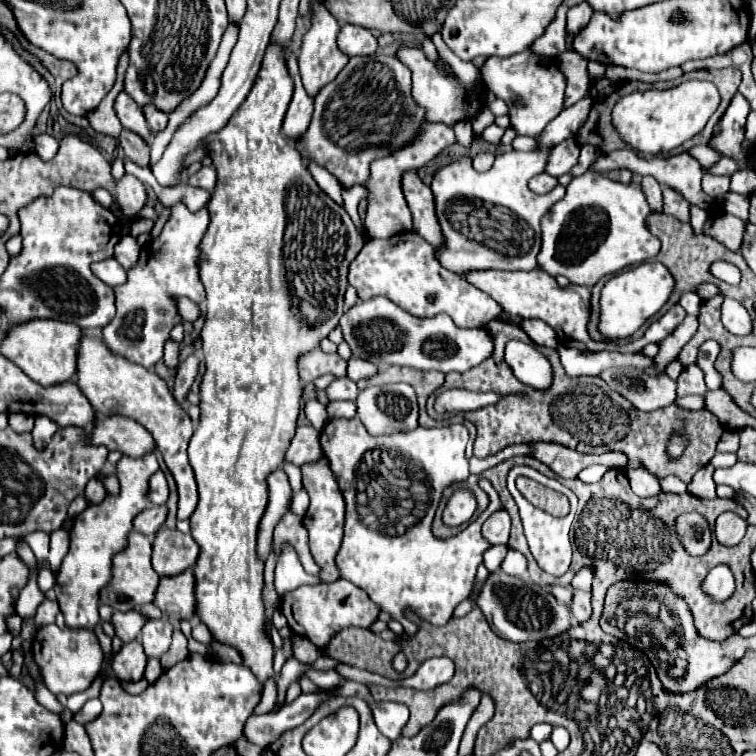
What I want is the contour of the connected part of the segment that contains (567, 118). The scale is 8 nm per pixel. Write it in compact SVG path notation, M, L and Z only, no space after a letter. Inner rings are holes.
M584 98L580 102L576 102L574 106L562 110L538 136L538 148L536 150L530 150L530 152L516 152L516 150L510 150L510 152L504 152L504 154L498 154L492 168L484 174L476 172L470 164L468 158L462 158L454 164L448 164L444 168L440 168L436 174L434 174L434 180L432 180L432 194L434 194L434 202L436 202L436 216L438 216L438 222L440 222L440 228L442 228L442 236L444 236L444 248L442 250L436 250L436 260L452 270L452 272L466 272L466 270L534 270L538 268L536 264L536 256L540 252L540 218L564 196L564 186L558 186L554 188L552 192L548 194L534 194L530 192L528 188L528 180L540 172L544 172L544 166L548 162L548 156L550 156L550 150L554 146L558 146L560 142L564 142L566 138L574 136L580 128L580 124L588 118L588 112L590 112L590 106L592 106L592 100L590 98Z

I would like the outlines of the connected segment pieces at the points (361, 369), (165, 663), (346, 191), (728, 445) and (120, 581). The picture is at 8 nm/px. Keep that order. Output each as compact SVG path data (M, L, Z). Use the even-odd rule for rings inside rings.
M352 356L347 362L347 376L357 382L361 379L368 379L379 371L379 368L372 362Z
M176 628L168 652L163 654L160 659L163 669L167 670L175 664L178 664L178 662L182 662L188 656L188 648L186 646L188 646L186 636L180 632L180 628Z
M352 186L352 188L342 188L342 200L344 200L344 210L350 214L350 218L356 224L361 227L363 222L358 216L358 202L366 198L366 190L362 186Z
M726 430L718 442L718 452L736 452L738 450L738 432Z
M132 530L130 536L128 536L128 542L126 542L126 548L120 550L118 554L114 554L114 558L112 558L112 578L100 590L102 604L112 606L114 610L128 612L128 610L132 610L138 604L152 602L154 590L158 586L158 578L160 576L150 566L150 554L152 554L152 544L150 544L148 536Z

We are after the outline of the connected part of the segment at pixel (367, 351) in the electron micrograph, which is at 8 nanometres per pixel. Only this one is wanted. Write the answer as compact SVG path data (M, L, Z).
M384 296L358 302L340 318L344 340L354 356L384 356L400 366L430 366L442 372L466 372L494 352L494 334L484 328L458 328L446 314L434 318L416 318Z

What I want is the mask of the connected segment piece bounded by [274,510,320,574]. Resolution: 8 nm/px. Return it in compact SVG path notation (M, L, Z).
M288 510L284 514L284 518L278 522L278 526L274 528L274 542L276 542L276 554L280 554L282 542L290 542L296 548L304 570L308 574L318 574L320 572L320 566L314 562L314 558L310 554L310 548L308 548L308 530L302 524L302 516Z

